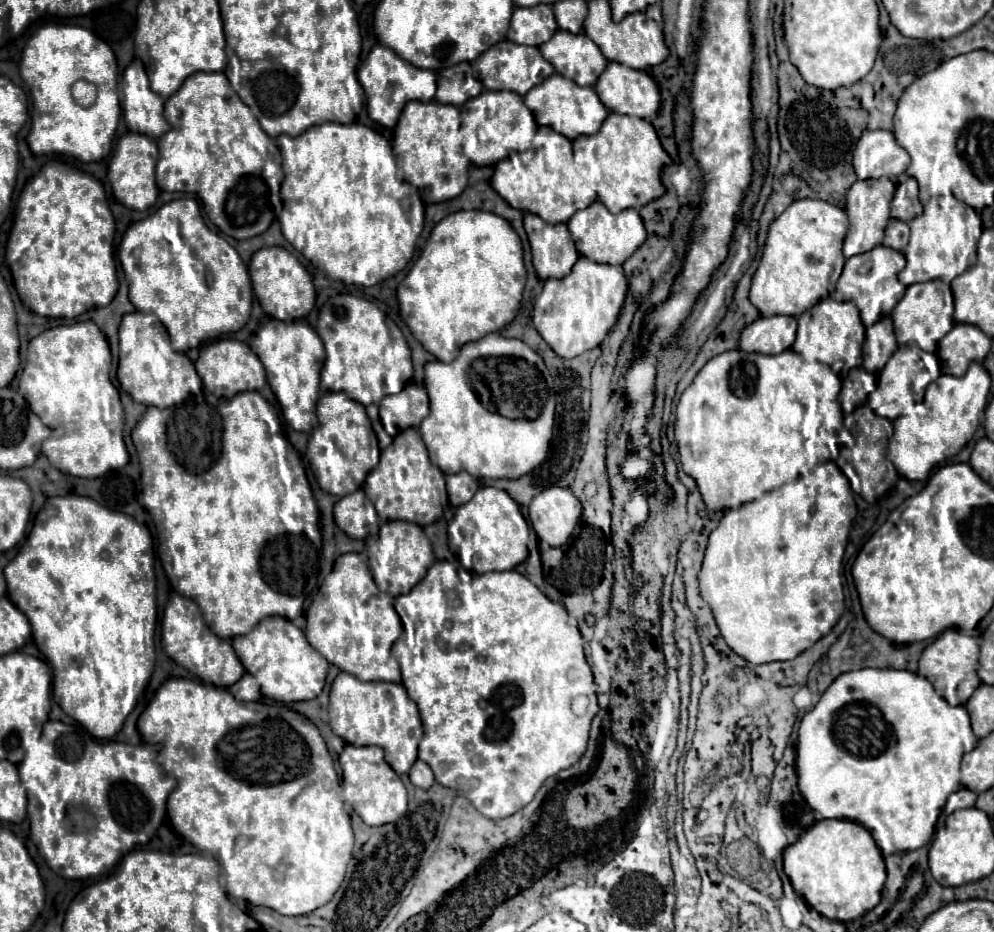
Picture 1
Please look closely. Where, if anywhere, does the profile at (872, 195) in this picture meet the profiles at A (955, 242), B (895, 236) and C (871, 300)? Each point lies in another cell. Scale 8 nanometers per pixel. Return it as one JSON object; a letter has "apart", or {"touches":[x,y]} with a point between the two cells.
{"A":"apart","B":{"touches":[884,230]},"C":{"touches":[865,252]}}

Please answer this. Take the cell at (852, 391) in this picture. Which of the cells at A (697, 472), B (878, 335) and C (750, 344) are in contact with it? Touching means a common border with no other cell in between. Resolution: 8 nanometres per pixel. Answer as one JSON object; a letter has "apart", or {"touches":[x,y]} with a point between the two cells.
{"A":{"touches":[837,397]},"B":{"touches":[867,371]},"C":"apart"}

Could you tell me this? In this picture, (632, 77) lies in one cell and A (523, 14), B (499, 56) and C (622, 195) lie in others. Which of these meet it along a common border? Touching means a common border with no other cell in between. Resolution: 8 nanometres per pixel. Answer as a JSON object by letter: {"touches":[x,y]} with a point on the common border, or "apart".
{"A":"apart","B":"apart","C":{"touches":[629,115]}}

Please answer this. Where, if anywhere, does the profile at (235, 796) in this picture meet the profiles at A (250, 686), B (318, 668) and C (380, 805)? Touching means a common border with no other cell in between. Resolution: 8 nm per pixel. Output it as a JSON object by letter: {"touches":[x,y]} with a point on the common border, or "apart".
{"A":{"touches":[239,699]},"B":{"touches":[280,704]},"C":{"touches":[341,790]}}

